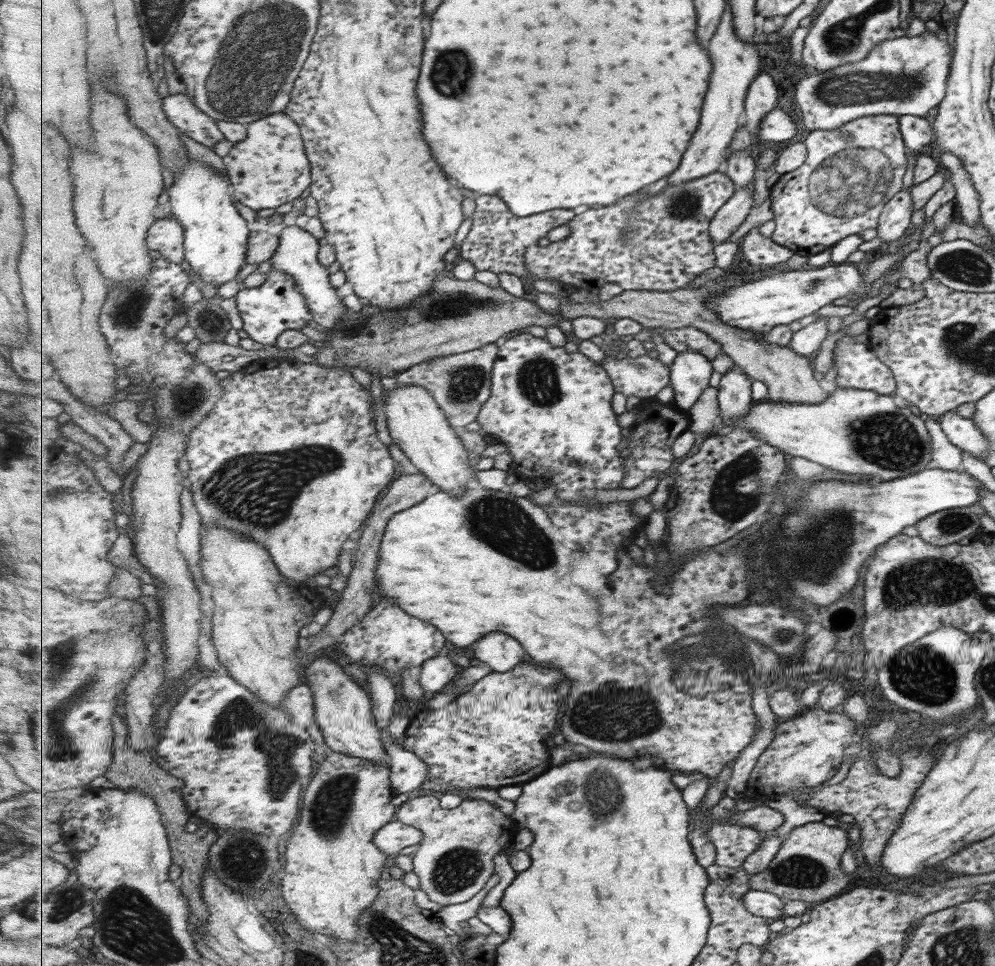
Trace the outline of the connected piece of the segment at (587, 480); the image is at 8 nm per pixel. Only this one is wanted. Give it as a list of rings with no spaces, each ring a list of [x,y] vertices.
[[[520,333],[500,346],[492,373],[492,394],[477,421],[486,433],[507,446],[514,456],[511,468],[518,470],[520,481],[539,481],[547,486],[553,483],[561,503],[601,503],[593,496],[594,490],[618,489],[626,476],[625,458],[619,454],[627,439],[621,434],[623,428],[611,406],[615,392],[611,377],[601,363],[593,362],[579,351],[569,353],[563,347],[555,347],[546,337]]]

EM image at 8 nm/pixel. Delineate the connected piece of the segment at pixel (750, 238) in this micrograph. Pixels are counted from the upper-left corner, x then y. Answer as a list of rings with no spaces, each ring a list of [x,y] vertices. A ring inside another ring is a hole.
[[[753,227],[742,242],[744,257],[751,265],[772,267],[793,258],[790,248],[775,242],[772,237],[766,238],[759,233],[759,227]]]

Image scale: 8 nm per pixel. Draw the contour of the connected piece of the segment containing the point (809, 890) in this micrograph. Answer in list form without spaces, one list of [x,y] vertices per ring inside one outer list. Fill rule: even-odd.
[[[821,821],[795,827],[782,842],[781,850],[767,871],[751,875],[749,889],[769,891],[786,901],[803,901],[816,904],[839,894],[845,888],[847,876],[841,872],[840,860],[847,848],[847,836],[841,828],[827,826]]]

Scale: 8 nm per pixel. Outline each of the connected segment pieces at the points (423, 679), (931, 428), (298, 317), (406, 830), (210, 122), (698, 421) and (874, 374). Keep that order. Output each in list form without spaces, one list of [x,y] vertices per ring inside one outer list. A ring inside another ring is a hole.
[[[444,651],[430,658],[420,668],[420,683],[427,692],[441,693],[445,691],[461,673],[459,666]]]
[[[928,418],[924,427],[930,440],[930,460],[941,470],[957,470],[961,464],[960,450],[947,440],[938,421],[935,419],[935,422],[931,422],[931,418]]]
[[[270,270],[269,279],[265,284],[255,289],[241,287],[235,297],[239,315],[244,322],[243,330],[255,342],[269,346],[277,343],[285,330],[301,330],[305,326],[313,325],[315,316],[310,311],[309,302],[305,299],[303,291],[299,291],[295,277],[283,271]]]
[[[393,820],[382,826],[374,838],[374,842],[390,858],[399,856],[401,850],[407,848],[407,846],[414,844],[419,846],[421,841],[422,832],[418,828],[403,824],[399,820]]]
[[[186,93],[167,95],[163,99],[163,108],[170,121],[193,140],[212,149],[225,138],[218,121],[202,111]]]
[[[709,388],[703,392],[703,395],[690,408],[690,428],[694,433],[709,432],[715,426],[715,423],[721,418],[721,407],[718,388]]]
[[[841,335],[835,343],[833,364],[836,368],[834,382],[837,388],[871,390],[888,396],[896,384],[891,371],[869,348],[868,343],[855,341],[854,336]]]

